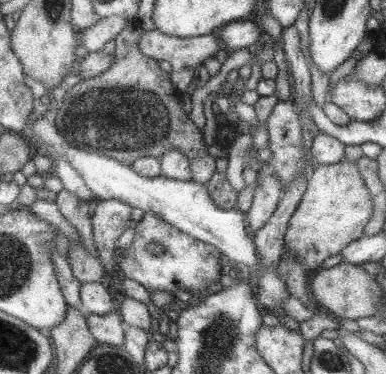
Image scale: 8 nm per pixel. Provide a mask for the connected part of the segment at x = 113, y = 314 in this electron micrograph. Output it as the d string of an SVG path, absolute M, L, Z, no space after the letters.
M116 308L105 314L91 314L85 316L88 331L92 334L96 344L114 345L122 347L124 343L123 322L120 320Z

